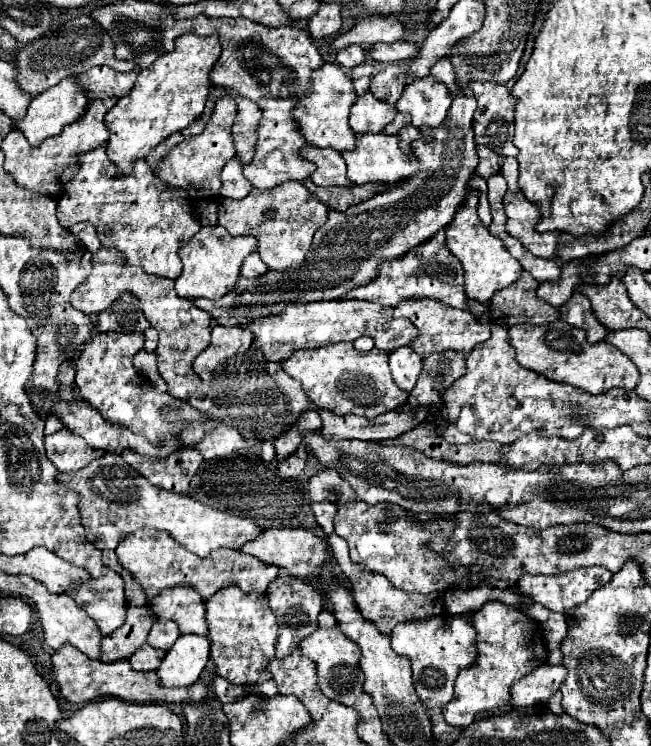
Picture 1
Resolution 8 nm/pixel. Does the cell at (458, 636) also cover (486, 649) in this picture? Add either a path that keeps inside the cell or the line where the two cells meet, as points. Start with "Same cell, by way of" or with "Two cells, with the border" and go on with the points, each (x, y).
Two cells, with the border (442, 709), (453, 699), (459, 670), (461, 668), (468, 668), (476, 662), (476, 632), (468, 618)

